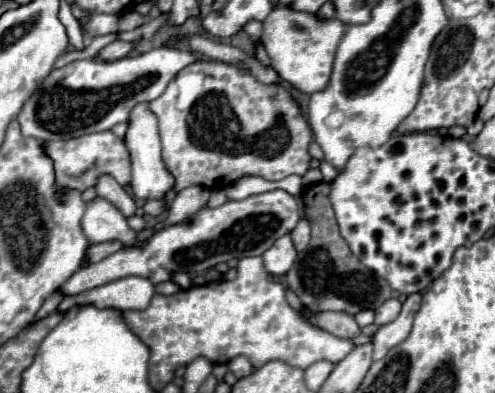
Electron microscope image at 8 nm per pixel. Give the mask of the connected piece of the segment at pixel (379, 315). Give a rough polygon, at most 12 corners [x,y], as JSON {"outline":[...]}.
{"outline":[[388,299],[376,309],[376,325],[394,321],[402,303]]}

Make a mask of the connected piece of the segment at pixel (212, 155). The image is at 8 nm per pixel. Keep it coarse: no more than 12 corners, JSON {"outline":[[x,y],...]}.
{"outline":[[208,59],[150,109],[174,191],[304,177],[284,85]]}

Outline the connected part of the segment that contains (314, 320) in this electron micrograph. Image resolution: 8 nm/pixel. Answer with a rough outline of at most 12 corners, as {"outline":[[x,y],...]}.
{"outline":[[304,305],[300,315],[310,325],[354,339],[360,325],[350,313],[314,313]]}

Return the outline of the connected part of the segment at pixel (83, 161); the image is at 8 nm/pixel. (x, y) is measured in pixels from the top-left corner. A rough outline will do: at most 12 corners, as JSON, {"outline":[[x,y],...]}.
{"outline":[[112,131],[48,141],[56,197],[100,175],[130,183],[130,153]]}

